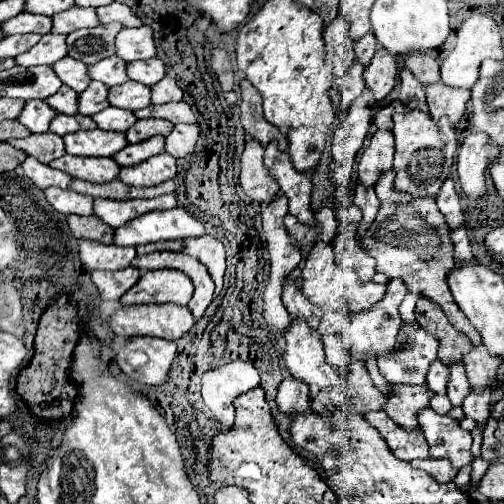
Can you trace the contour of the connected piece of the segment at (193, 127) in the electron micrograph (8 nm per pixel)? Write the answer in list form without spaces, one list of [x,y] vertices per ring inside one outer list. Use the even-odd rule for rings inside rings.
[[[177,124],[173,132],[165,138],[165,152],[177,160],[191,156],[195,152],[201,128],[197,124]]]

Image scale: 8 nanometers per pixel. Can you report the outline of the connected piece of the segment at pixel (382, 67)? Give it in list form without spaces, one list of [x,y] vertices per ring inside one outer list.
[[[383,46],[377,48],[375,56],[371,58],[369,66],[365,68],[365,84],[369,90],[373,90],[375,102],[383,100],[393,90],[395,76],[397,76],[395,56],[389,54]]]

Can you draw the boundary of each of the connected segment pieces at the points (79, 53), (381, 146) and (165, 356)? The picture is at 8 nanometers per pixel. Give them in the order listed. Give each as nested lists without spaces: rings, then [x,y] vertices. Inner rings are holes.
[[[101,24],[97,28],[87,30],[75,30],[67,36],[69,44],[69,56],[85,62],[87,66],[97,64],[99,60],[117,54],[115,38],[121,32],[123,24]]]
[[[377,130],[371,140],[369,146],[365,148],[365,152],[361,154],[359,160],[359,180],[365,186],[373,186],[377,182],[377,176],[381,172],[385,172],[387,168],[391,168],[393,164],[393,134],[387,130]]]
[[[137,336],[127,340],[117,354],[117,364],[131,380],[147,386],[159,386],[167,380],[177,346],[163,338]]]

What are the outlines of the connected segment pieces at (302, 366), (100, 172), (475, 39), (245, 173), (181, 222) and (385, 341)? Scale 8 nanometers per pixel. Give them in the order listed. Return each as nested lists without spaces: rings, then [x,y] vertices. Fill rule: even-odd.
[[[293,318],[289,328],[283,332],[283,338],[287,342],[283,360],[295,378],[315,384],[317,388],[345,384],[343,376],[337,374],[331,364],[327,364],[321,336],[307,324],[307,320]]]
[[[71,154],[53,160],[49,166],[67,172],[73,178],[89,182],[113,182],[119,178],[121,172],[121,166],[113,158],[77,158]]]
[[[469,10],[463,26],[457,30],[455,48],[441,60],[441,80],[453,88],[471,88],[479,78],[479,64],[485,58],[503,60],[499,26],[489,14],[481,10]]]
[[[251,140],[243,154],[241,154],[241,186],[245,194],[259,202],[259,204],[269,204],[273,196],[279,192],[277,180],[269,174],[269,168],[263,164],[263,152],[265,146],[257,144],[257,140]]]
[[[183,208],[155,210],[115,230],[117,246],[139,246],[159,240],[203,236],[205,226]]]
[[[391,280],[387,284],[385,296],[375,302],[371,308],[357,312],[351,316],[351,326],[349,326],[349,342],[351,342],[351,356],[365,360],[367,356],[379,356],[385,352],[385,348],[393,348],[397,342],[397,332],[401,326],[401,316],[399,316],[399,304],[403,296],[407,294],[405,284],[401,280]]]

